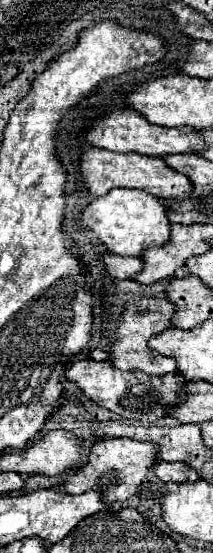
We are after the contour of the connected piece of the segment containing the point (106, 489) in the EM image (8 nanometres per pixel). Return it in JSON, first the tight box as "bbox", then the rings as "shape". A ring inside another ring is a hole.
{"bbox":[63,438,159,504],"shape":[[[101,438],[91,448],[87,464],[83,464],[75,472],[75,476],[69,476],[67,482],[63,484],[63,488],[69,494],[83,494],[83,492],[95,490],[95,492],[103,494],[109,504],[115,504],[115,502],[121,504],[135,494],[141,480],[145,480],[149,470],[155,468],[155,464],[159,462],[157,454],[159,454],[157,444],[135,442],[129,438]]]}

